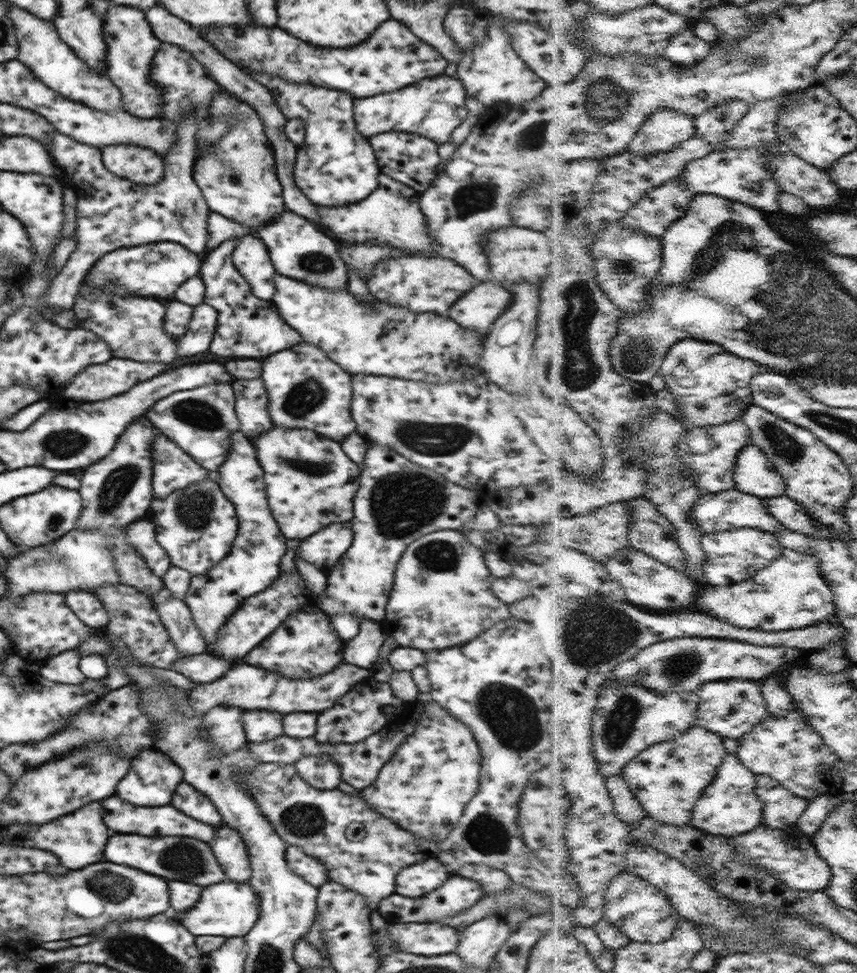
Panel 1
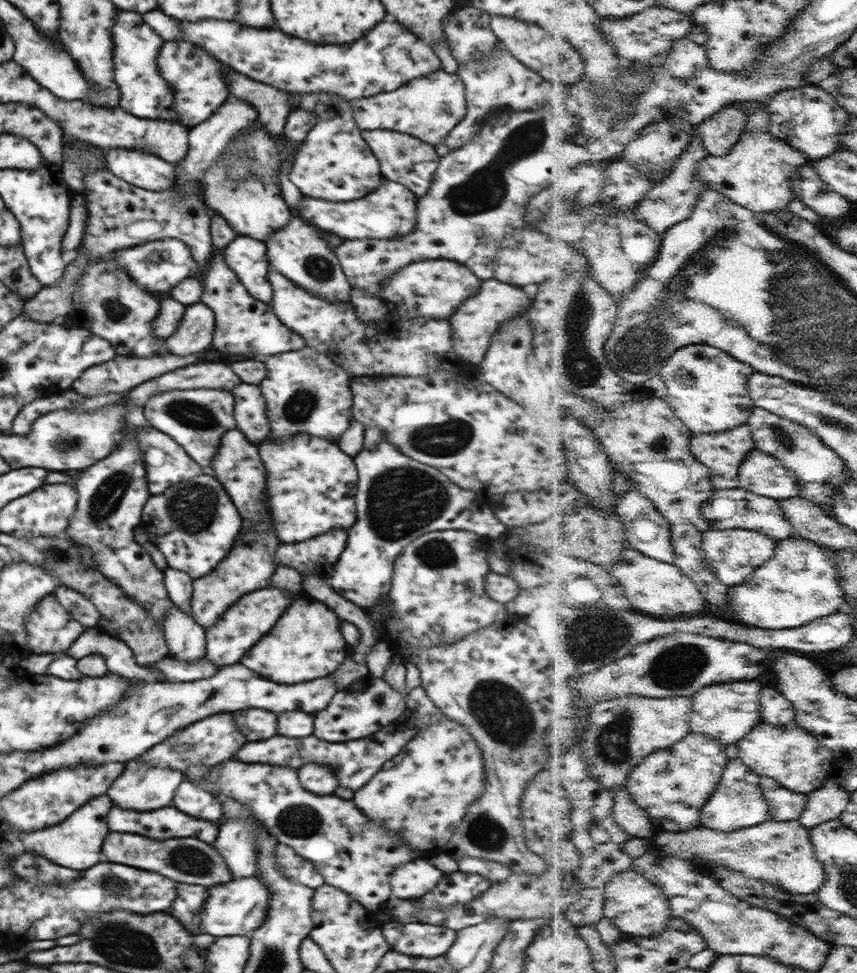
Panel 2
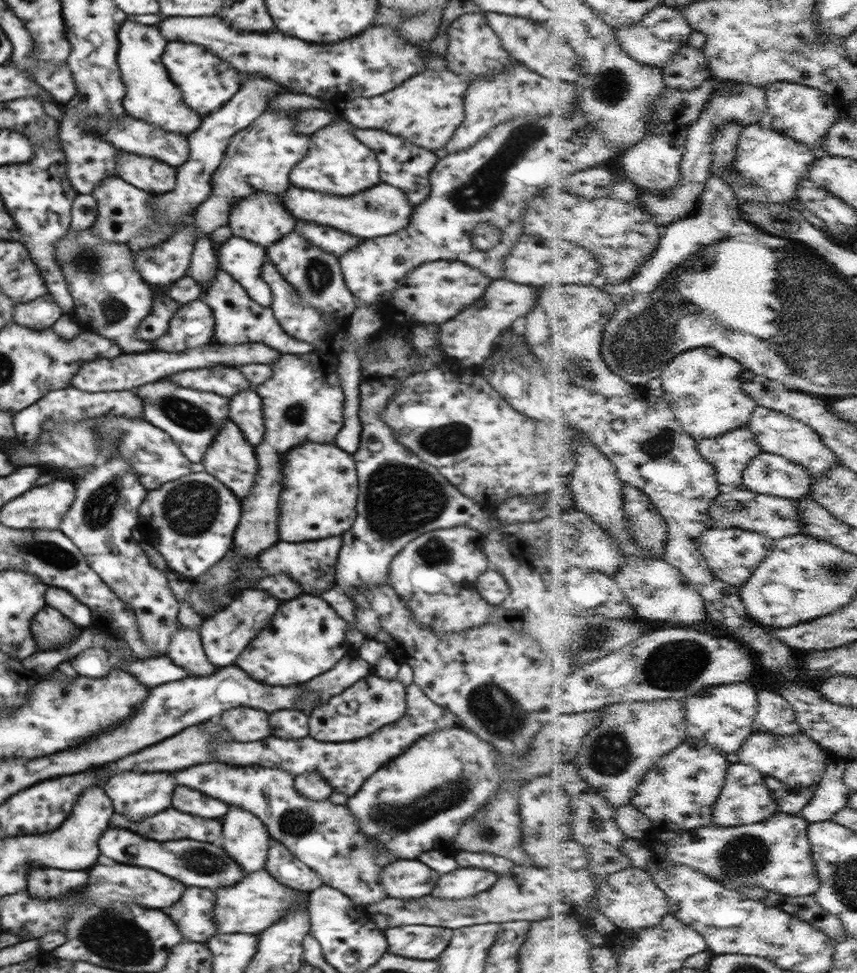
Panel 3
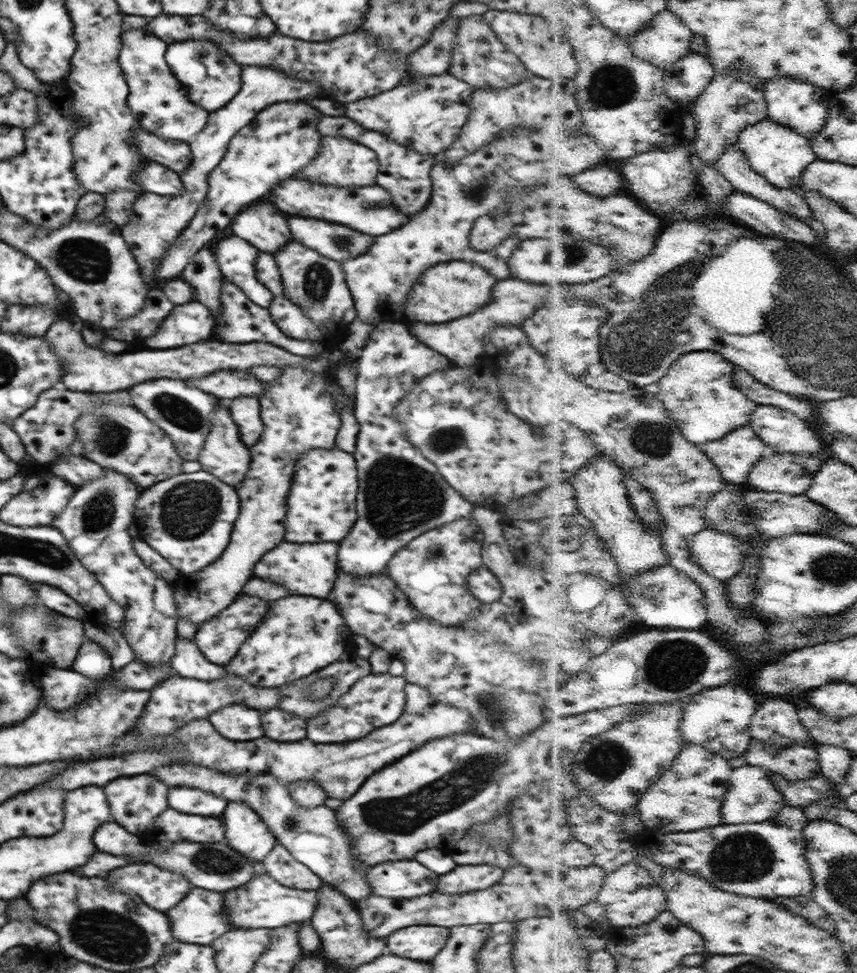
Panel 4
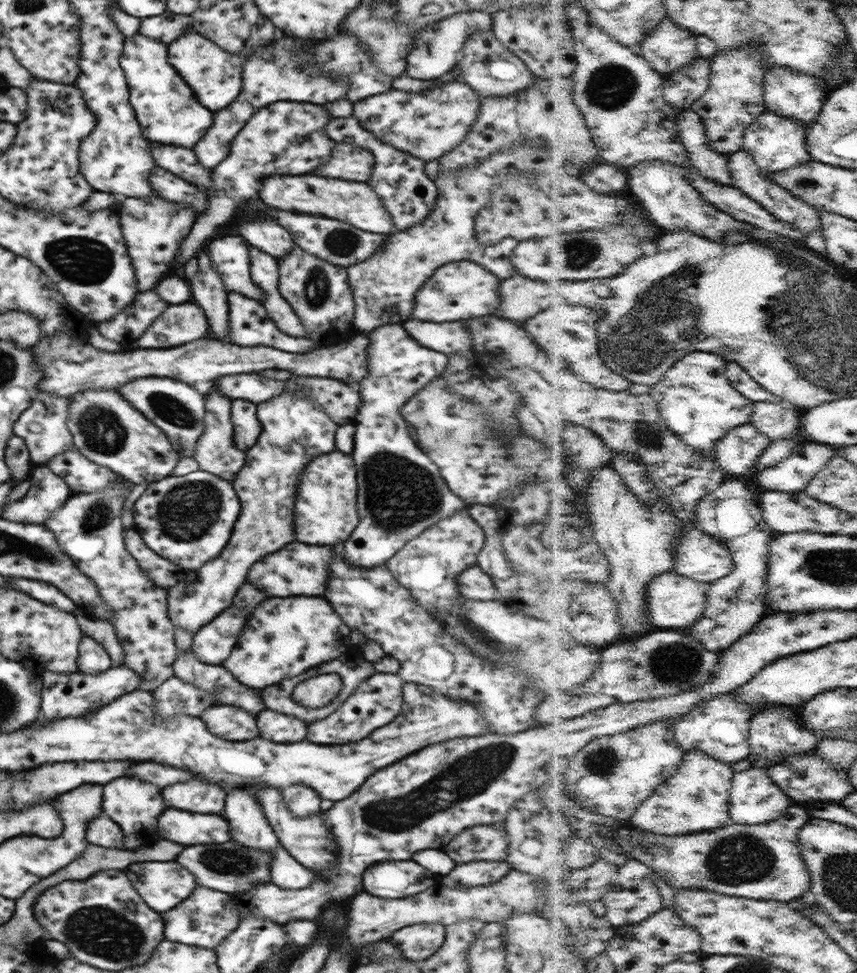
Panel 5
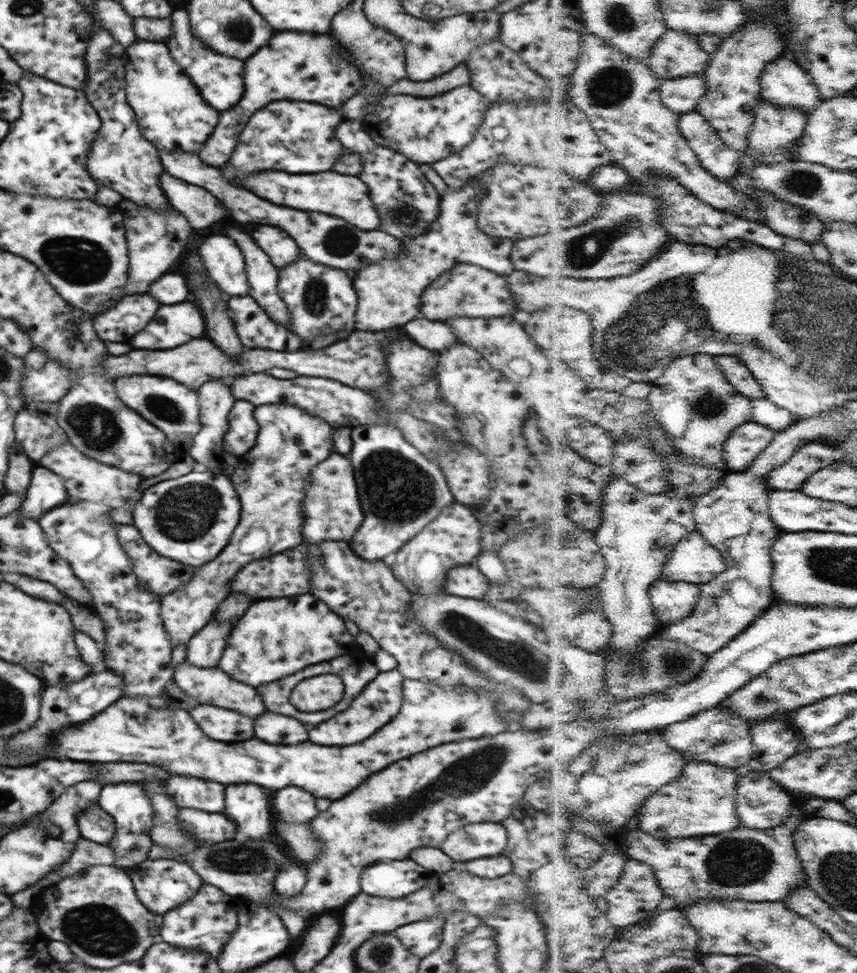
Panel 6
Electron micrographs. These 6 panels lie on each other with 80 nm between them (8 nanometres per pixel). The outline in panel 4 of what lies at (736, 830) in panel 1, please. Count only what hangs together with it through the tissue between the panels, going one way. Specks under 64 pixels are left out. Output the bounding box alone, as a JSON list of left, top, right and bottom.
[723,766,789,824]

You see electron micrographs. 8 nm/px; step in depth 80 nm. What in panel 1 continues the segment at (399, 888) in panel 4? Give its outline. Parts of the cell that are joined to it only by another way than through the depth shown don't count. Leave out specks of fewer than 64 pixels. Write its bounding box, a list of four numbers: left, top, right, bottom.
[395,858,452,897]

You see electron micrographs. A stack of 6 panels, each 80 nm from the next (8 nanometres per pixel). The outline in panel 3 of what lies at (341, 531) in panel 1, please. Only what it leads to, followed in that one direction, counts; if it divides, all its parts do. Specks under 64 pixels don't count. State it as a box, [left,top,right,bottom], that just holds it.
[260,535,342,595]

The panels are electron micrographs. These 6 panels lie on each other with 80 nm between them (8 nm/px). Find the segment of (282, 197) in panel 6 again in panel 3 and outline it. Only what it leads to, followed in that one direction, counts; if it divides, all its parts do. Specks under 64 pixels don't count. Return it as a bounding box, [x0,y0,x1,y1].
[282,183,413,240]

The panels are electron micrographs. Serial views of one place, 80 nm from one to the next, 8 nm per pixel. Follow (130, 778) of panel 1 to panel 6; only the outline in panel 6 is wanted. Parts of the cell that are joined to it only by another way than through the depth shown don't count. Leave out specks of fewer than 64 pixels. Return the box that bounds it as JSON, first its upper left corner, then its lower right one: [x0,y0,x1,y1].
[97,782,154,873]

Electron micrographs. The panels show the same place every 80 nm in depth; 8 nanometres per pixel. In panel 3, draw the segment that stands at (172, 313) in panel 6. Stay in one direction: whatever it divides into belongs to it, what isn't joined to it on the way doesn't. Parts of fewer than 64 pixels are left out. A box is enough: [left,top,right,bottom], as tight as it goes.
[154,300,215,352]

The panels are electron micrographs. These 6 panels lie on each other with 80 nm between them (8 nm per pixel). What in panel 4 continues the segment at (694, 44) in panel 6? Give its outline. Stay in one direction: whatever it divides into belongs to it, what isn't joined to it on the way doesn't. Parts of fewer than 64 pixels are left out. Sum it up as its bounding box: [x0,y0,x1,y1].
[631,10,695,70]

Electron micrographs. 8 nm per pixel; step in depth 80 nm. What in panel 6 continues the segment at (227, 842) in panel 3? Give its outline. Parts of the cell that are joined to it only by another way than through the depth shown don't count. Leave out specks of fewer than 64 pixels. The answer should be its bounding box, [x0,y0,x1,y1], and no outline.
[224,783,273,841]

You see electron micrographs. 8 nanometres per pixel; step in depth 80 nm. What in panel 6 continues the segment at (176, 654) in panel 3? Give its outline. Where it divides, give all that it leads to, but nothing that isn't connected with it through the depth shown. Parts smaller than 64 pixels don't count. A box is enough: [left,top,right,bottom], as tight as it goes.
[173,661,266,718]

